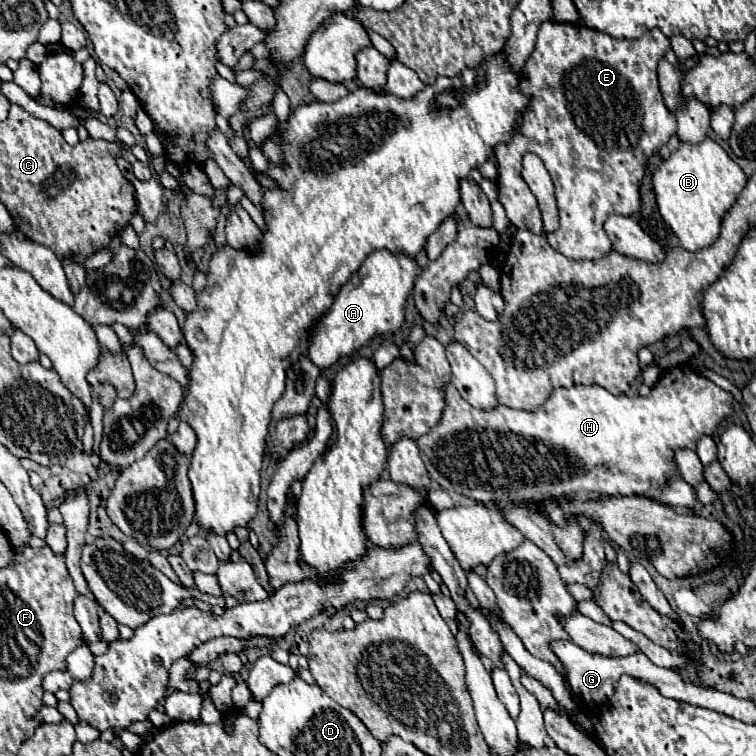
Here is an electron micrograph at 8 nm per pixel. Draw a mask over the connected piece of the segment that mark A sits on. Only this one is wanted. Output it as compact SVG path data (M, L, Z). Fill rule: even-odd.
M387 249L373 251L357 273L345 283L333 301L333 307L313 325L309 341L309 359L327 369L345 355L353 355L377 335L397 333L405 323L405 301L413 289L419 267L407 253L389 253Z

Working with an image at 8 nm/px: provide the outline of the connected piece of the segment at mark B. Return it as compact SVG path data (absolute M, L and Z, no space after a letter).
M705 139L697 145L681 143L681 147L653 173L659 213L687 251L699 251L717 241L721 219L741 195L745 183L747 177L743 169L713 139Z

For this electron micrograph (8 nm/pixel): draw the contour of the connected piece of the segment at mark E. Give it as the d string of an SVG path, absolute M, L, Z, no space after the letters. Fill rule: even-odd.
M545 21L537 33L537 45L535 45L535 51L531 53L531 57L527 59L525 63L525 75L527 79L521 83L521 91L525 95L533 95L531 99L531 105L527 109L527 113L523 115L523 123L521 127L515 131L511 143L503 143L503 145L497 145L495 147L495 157L497 157L497 171L499 171L499 177L497 177L497 187L499 187L499 201L501 205L505 207L507 211L507 217L511 219L511 223L517 227L517 229L527 229L535 235L543 235L543 219L539 219L539 205L535 203L535 197L531 193L531 189L527 187L527 183L523 181L521 177L521 169L523 169L523 153L535 153L545 169L549 171L551 179L553 179L553 185L555 185L555 199L557 199L557 209L559 209L559 229L545 235L549 245L563 253L565 257L569 259L601 259L605 253L609 253L613 249L613 243L609 241L609 235L605 233L603 225L607 221L609 215L625 215L625 217L639 217L641 215L641 197L639 197L639 187L641 187L641 179L643 179L643 173L645 173L645 163L649 161L651 155L655 155L677 131L677 121L673 119L673 115L669 113L669 109L665 107L663 103L663 97L661 97L661 91L659 91L659 83L657 83L657 63L659 59L665 55L665 51L669 49L669 39L661 33L661 29L651 29L647 31L643 37L639 39L621 39L617 41L615 37L609 37L607 33L597 33L595 29L589 29L585 25L577 25L577 23L557 23L557 21Z

